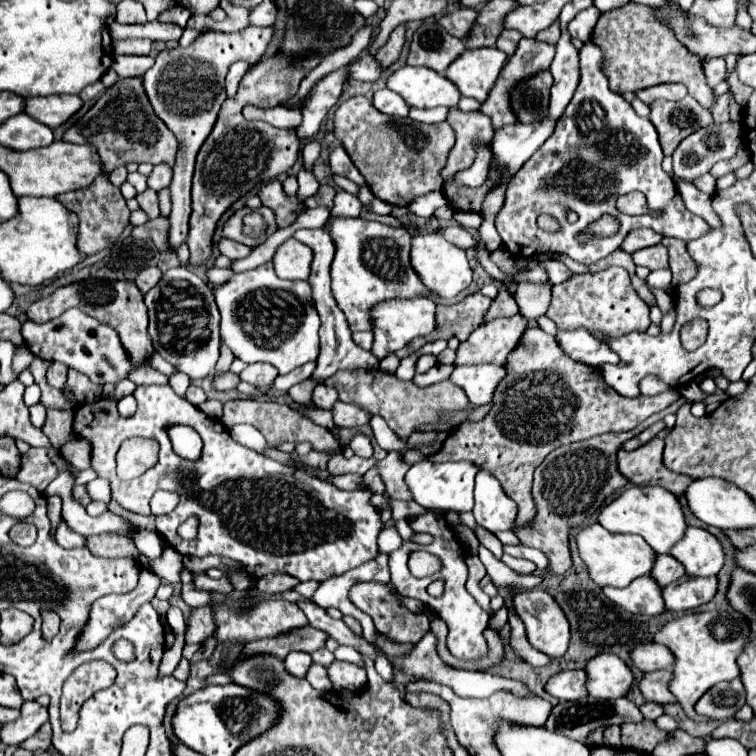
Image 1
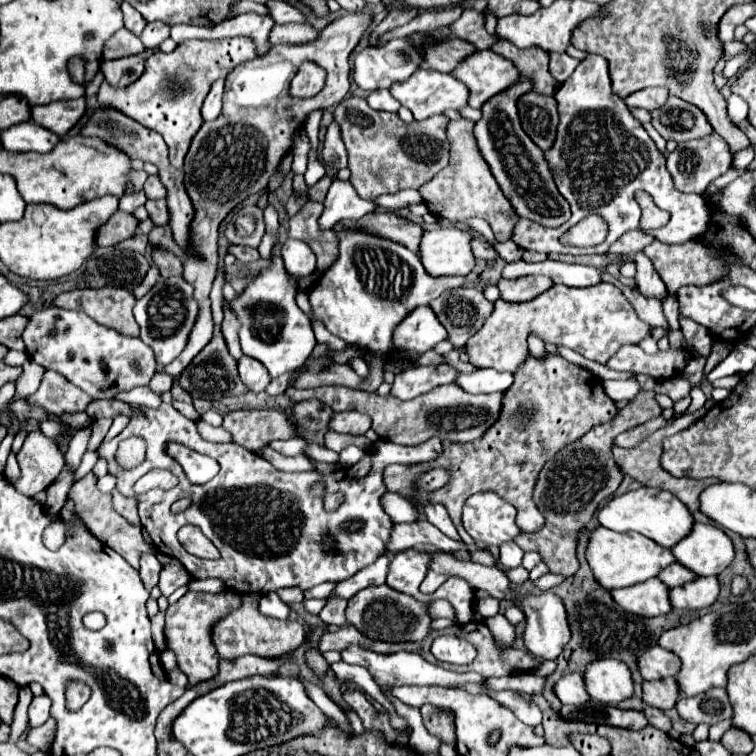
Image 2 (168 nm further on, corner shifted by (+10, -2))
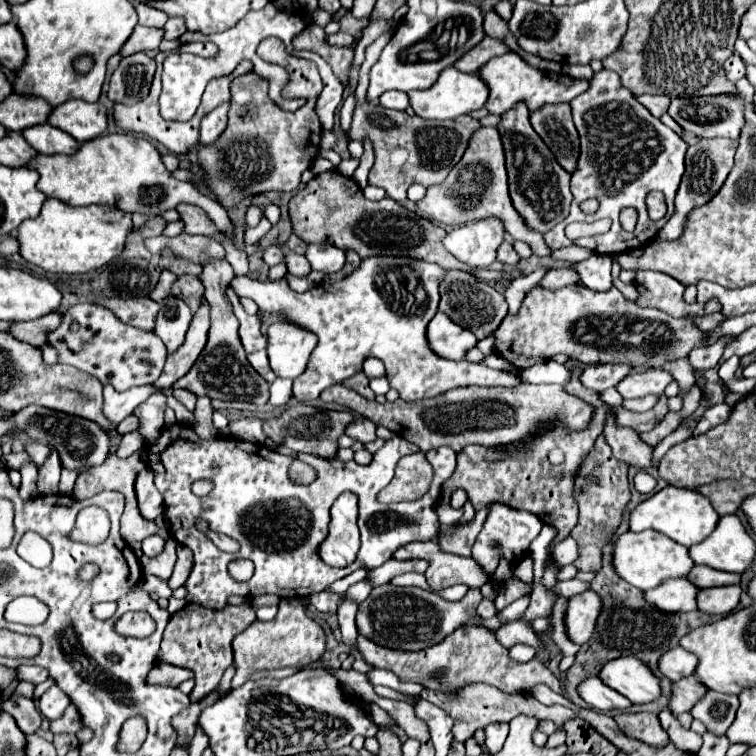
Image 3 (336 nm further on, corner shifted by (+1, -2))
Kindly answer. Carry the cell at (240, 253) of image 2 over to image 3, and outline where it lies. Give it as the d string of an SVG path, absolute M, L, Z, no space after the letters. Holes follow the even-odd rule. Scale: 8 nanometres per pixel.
M267 247L265 255L263 255L267 265L277 265L277 263L285 263L285 253L279 247Z

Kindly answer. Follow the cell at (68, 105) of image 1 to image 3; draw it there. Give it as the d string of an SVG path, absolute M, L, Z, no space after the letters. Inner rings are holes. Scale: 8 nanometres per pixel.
M71 99L55 107L47 123L73 135L79 143L85 143L107 131L107 107L103 103Z

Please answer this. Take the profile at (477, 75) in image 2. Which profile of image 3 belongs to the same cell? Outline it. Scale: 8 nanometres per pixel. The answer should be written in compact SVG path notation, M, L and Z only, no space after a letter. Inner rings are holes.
M507 53L497 59L491 59L491 63L487 63L487 67L479 71L479 75L487 79L487 87L491 87L491 99L487 101L487 109L495 115L507 113L517 103L525 103L529 111L537 111L543 105L553 105L553 103L571 103L573 97L589 89L587 79L573 79L563 73L541 71L537 67L531 67L517 53Z

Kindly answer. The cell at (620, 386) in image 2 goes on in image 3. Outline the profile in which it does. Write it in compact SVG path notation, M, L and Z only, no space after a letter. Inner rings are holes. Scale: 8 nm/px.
M649 369L645 373L629 373L619 385L617 391L623 399L639 399L645 395L663 395L665 387L673 381L671 373L659 369Z

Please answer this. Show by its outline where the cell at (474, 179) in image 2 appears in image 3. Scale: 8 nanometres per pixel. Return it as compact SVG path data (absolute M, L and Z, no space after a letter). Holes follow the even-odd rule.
M483 127L475 131L463 159L453 167L453 171L447 175L447 179L439 185L431 185L427 189L427 195L417 201L417 207L431 219L447 225L463 225L469 221L479 221L485 217L499 217L503 223L507 223L509 235L513 239L521 239L531 245L533 253L539 257L551 255L551 249L543 241L543 235L537 231L527 231L523 227L523 219L515 215L515 209L511 207L509 191L507 191L507 171L505 171L505 151L499 137L497 127Z

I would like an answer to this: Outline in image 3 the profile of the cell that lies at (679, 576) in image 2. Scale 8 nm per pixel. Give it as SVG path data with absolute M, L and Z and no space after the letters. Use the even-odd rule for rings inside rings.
M695 565L691 569L691 575L687 575L697 587L723 587L723 585L739 585L741 575L739 573L727 573L727 571L717 571L705 565Z

